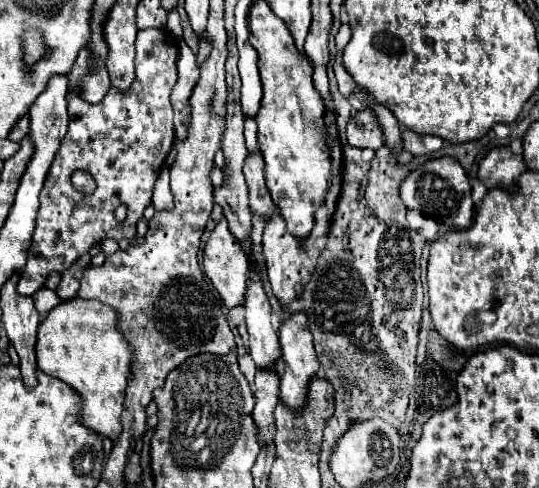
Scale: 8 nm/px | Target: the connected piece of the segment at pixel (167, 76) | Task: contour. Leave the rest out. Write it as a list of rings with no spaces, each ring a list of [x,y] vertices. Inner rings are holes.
[[[161,29],[139,31],[135,46],[135,81],[129,91],[119,93],[111,87],[97,105],[83,101],[75,93],[67,95],[69,131],[61,141],[41,189],[37,227],[27,265],[19,275],[17,293],[33,295],[45,285],[49,273],[69,269],[91,249],[91,245],[101,243],[107,237],[115,241],[135,237],[135,223],[151,203],[155,181],[175,141],[169,95],[177,81],[179,55],[175,39]],[[75,169],[85,169],[95,177],[97,189],[93,195],[81,195],[73,189],[71,173]],[[121,203],[127,205],[125,221],[117,221],[115,217],[115,209]]]

